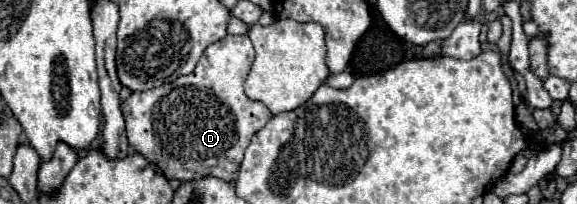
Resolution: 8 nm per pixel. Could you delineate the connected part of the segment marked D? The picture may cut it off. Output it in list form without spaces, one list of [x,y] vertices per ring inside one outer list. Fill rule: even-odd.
[[[226,35],[222,41],[206,47],[196,69],[190,75],[178,77],[172,83],[160,85],[150,91],[132,93],[122,101],[122,115],[126,121],[126,137],[130,147],[144,155],[150,163],[156,163],[168,179],[192,181],[198,177],[214,175],[222,181],[236,181],[238,167],[244,151],[254,133],[258,133],[272,117],[270,109],[260,101],[250,101],[244,93],[244,81],[254,61],[254,47],[248,35]]]

